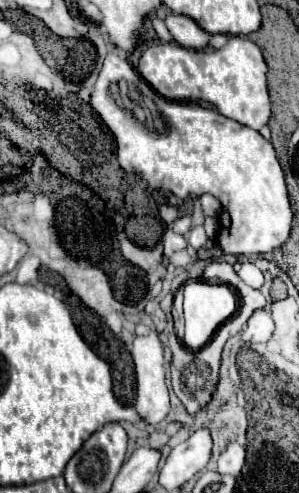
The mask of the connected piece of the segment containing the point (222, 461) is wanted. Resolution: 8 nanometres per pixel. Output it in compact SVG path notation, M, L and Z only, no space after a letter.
M236 443L228 445L228 449L218 459L218 473L238 477L240 469L244 467L244 453L246 453L244 447L240 447Z

